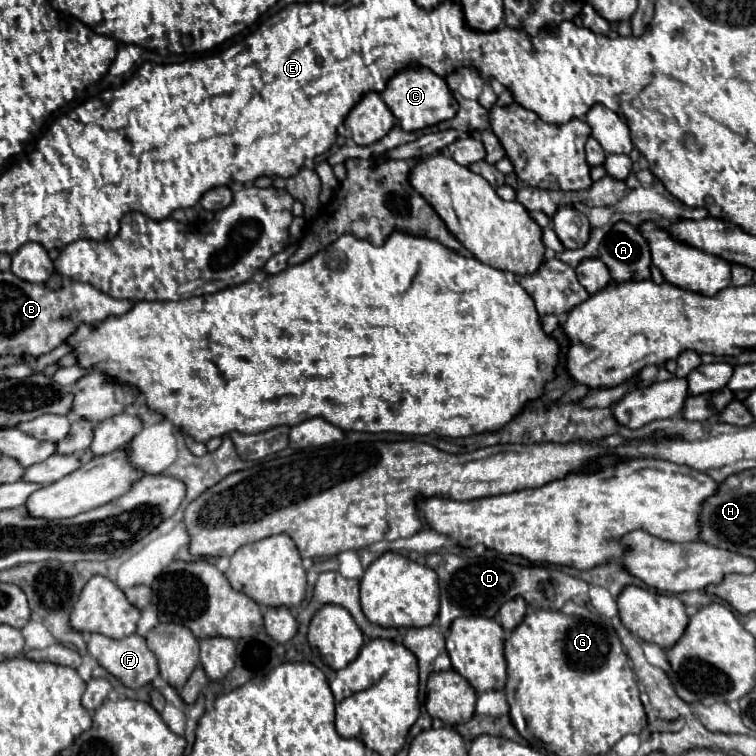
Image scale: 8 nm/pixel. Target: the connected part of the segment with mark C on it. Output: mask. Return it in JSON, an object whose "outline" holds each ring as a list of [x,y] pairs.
{"outline":[[[409,66],[399,70],[389,82],[387,88],[381,92],[385,104],[389,106],[389,110],[393,112],[393,116],[399,120],[401,128],[407,132],[413,130],[421,130],[433,124],[439,124],[443,120],[449,120],[457,114],[457,100],[453,98],[445,78],[437,76],[435,72],[431,72],[429,68],[423,66]]]}

